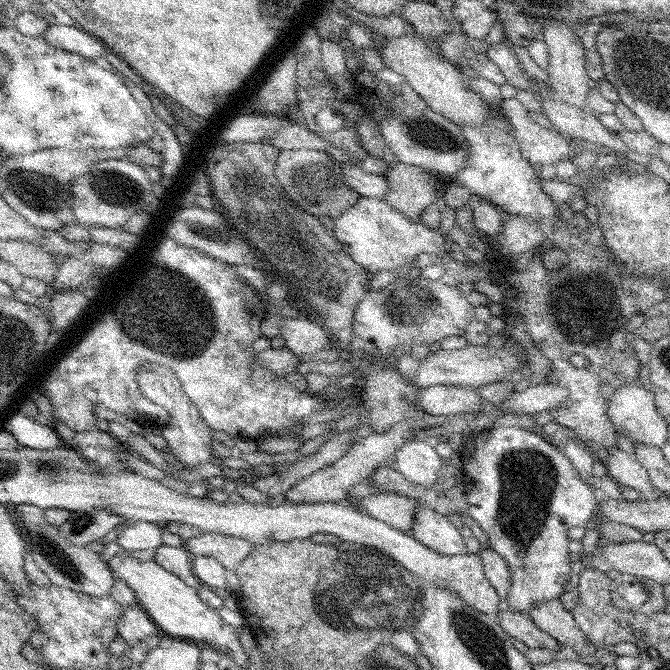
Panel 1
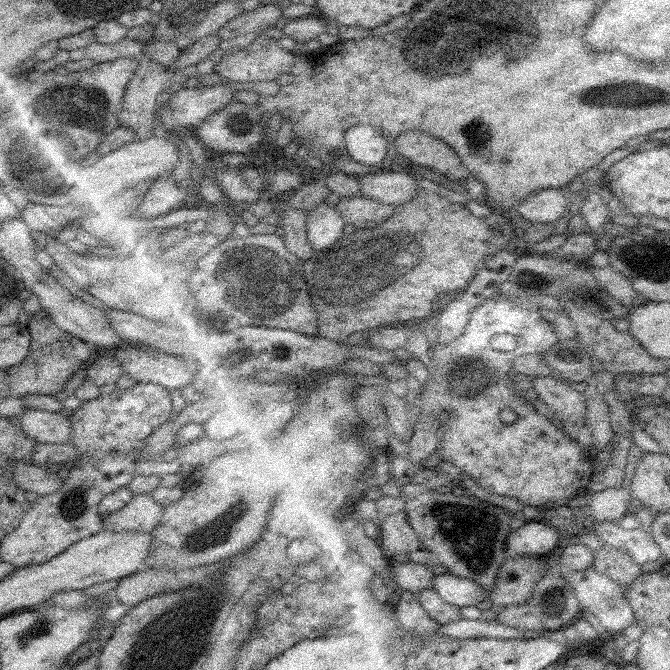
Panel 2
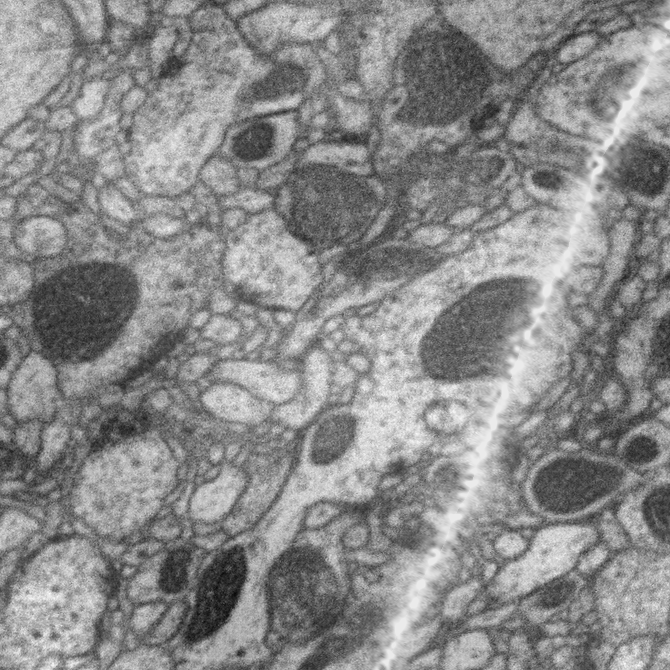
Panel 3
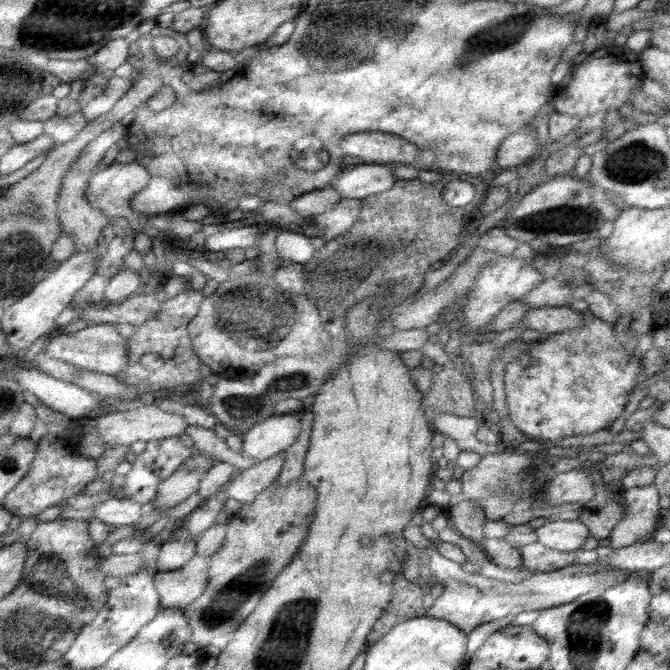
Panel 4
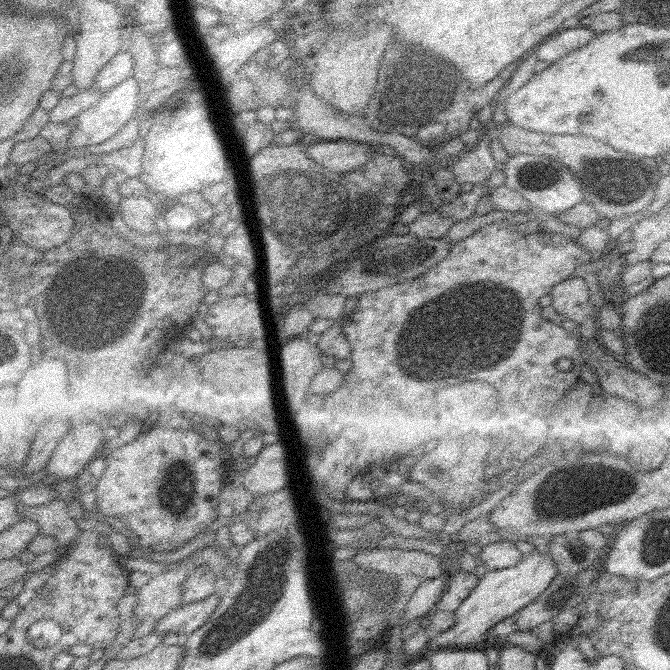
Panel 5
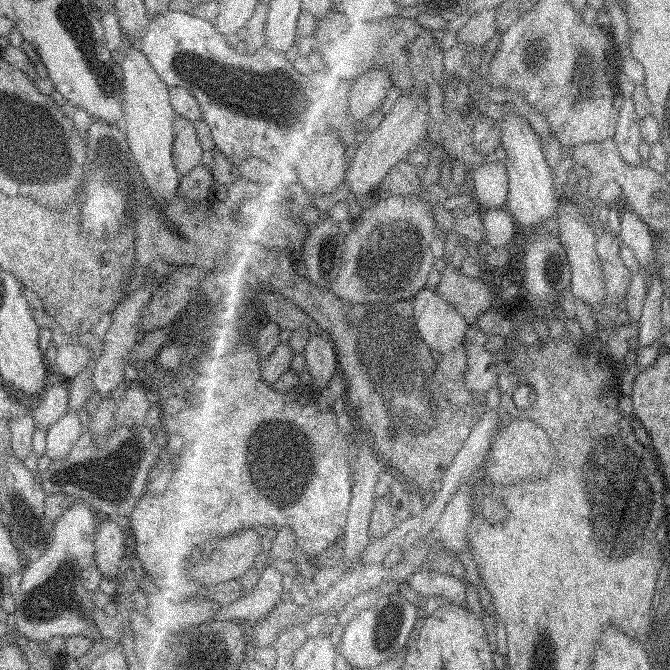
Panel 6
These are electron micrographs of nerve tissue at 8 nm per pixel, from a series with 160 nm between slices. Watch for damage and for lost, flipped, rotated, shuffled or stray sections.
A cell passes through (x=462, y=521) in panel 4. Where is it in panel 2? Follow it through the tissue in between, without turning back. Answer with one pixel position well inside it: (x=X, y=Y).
(x=397, y=536)

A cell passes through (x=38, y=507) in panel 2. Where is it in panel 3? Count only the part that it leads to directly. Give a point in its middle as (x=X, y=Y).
(x=122, y=484)

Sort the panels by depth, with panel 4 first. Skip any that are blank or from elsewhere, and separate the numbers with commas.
4, 2, 6, 1, 5, 3

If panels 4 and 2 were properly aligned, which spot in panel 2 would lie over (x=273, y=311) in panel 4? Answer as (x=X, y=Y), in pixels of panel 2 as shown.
(x=279, y=283)

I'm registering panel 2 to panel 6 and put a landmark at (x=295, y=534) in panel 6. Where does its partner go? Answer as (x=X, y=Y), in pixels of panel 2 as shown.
(x=541, y=353)

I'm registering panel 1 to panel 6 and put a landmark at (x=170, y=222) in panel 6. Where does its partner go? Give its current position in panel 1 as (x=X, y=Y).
(x=374, y=528)

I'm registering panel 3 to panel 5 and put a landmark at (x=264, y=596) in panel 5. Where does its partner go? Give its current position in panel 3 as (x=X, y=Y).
(x=213, y=615)

